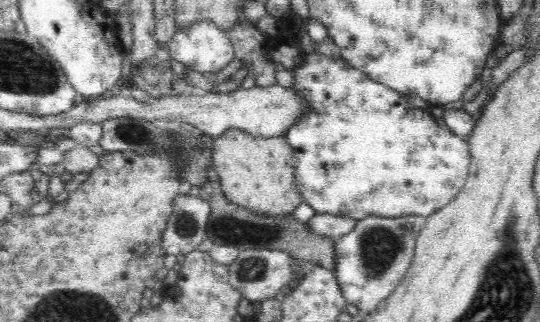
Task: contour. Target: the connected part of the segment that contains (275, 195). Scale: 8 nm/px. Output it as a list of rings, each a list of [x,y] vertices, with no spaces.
[[[230,128],[215,140],[211,156],[223,194],[231,203],[253,213],[280,217],[292,213],[303,202],[295,176],[295,149],[287,143],[285,133],[276,137],[253,137],[245,130]]]

